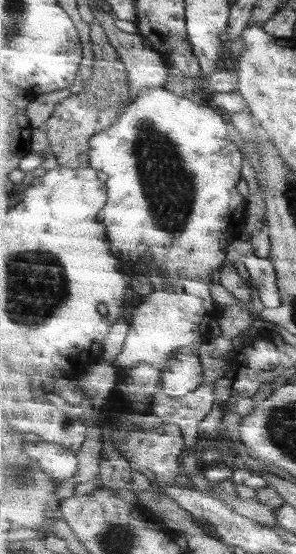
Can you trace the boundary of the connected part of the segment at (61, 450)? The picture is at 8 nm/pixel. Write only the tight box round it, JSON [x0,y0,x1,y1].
[25,437,79,482]

